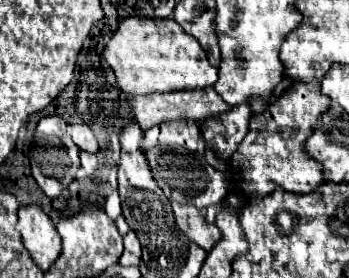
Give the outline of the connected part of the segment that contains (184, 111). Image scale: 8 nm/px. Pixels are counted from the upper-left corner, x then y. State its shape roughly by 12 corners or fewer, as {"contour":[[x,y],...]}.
{"contour":[[208,89],[128,95],[146,131],[164,121],[216,117],[228,111]]}

